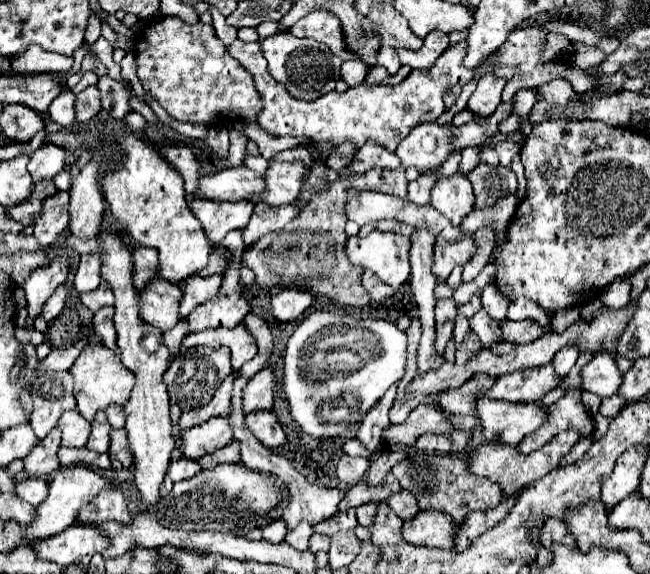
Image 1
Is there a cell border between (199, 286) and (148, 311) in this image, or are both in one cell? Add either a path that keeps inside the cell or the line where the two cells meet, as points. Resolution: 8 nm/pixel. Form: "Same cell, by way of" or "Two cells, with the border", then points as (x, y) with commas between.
Two cells, with the border (180, 285), (182, 296), (180, 301), (179, 312), (183, 318)

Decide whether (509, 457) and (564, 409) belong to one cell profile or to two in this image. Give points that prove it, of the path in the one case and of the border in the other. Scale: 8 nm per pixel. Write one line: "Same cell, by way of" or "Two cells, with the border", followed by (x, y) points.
Two cells, with the border (517, 446), (518, 451), (522, 455), (528, 456), (530, 453), (541, 449), (552, 439), (555, 439), (556, 435), (572, 429)

